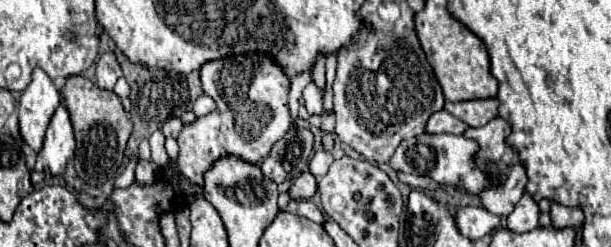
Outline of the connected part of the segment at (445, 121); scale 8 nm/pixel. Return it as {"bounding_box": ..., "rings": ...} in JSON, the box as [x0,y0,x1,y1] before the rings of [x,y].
{"bounding_box":[425,111,467,135],"rings":[[[437,111],[427,119],[425,131],[427,133],[453,133],[453,135],[463,135],[467,129],[467,125],[463,125],[463,121],[451,117],[451,113],[447,111]]]}

